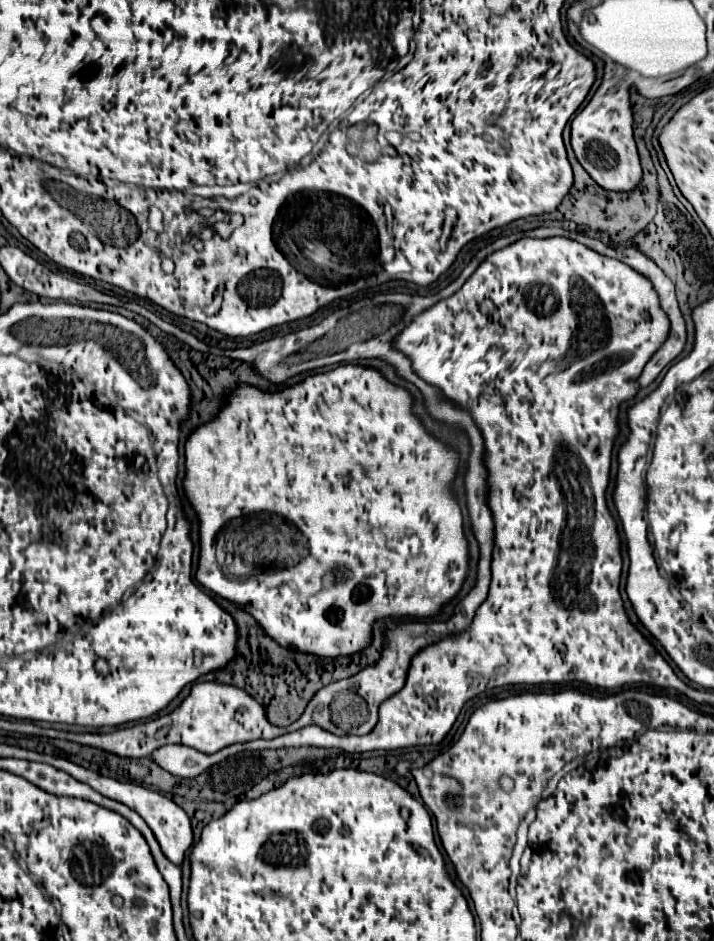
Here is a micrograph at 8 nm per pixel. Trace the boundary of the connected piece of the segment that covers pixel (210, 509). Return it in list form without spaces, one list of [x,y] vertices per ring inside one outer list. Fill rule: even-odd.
[[[341,364],[341,366],[333,368],[331,372],[311,374],[305,380],[301,380],[293,386],[287,386],[283,390],[277,390],[277,392],[261,390],[259,386],[239,382],[235,388],[231,388],[223,394],[223,400],[225,400],[223,408],[215,414],[215,418],[211,418],[205,424],[199,424],[189,434],[189,438],[185,442],[183,492],[185,492],[191,508],[195,510],[197,520],[199,520],[199,544],[201,544],[199,548],[201,550],[199,550],[199,564],[197,564],[195,576],[203,588],[219,594],[221,598],[229,600],[237,608],[247,608],[247,602],[249,602],[251,616],[257,620],[261,630],[273,642],[277,642],[279,646],[283,646],[287,650],[313,654],[319,658],[337,658],[337,656],[361,654],[365,648],[371,646],[375,622],[387,620],[387,618],[405,618],[405,616],[411,616],[411,618],[437,616],[437,614],[441,614],[445,604],[449,604],[461,592],[461,586],[469,576],[469,542],[467,542],[467,536],[463,530],[463,514],[461,514],[459,502],[451,490],[453,480],[455,480],[457,470],[459,470],[459,450],[453,448],[451,444],[439,440],[423,426],[423,422],[413,414],[413,402],[415,400],[407,388],[389,382],[379,370],[375,370],[371,366]],[[261,510],[279,514],[279,516],[291,520],[293,524],[297,524],[297,528],[307,536],[307,542],[309,542],[309,556],[305,560],[303,560],[305,550],[301,550],[301,544],[293,544],[295,548],[287,550],[285,554],[281,552],[279,566],[275,562],[261,562],[261,556],[251,560],[251,564],[249,564],[249,560],[245,564],[243,558],[223,558],[221,536],[215,536],[223,528],[223,522],[229,522],[229,520],[239,518],[243,514],[261,512]],[[215,556],[219,556],[219,560],[221,560],[223,574],[227,574],[227,578],[239,580],[239,582],[229,582],[221,574],[219,566],[215,566]],[[335,572],[337,572],[335,580],[339,580],[339,582],[325,586],[323,578],[327,574],[335,574]]]

